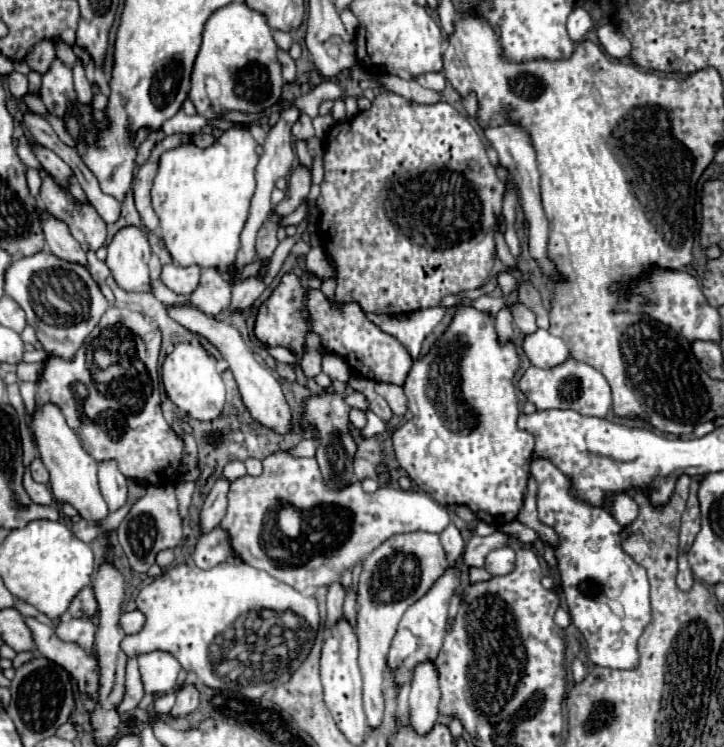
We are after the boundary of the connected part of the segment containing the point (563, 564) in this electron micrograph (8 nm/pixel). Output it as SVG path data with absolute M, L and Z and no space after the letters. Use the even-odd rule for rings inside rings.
M535 457L531 463L531 475L537 481L537 511L539 521L555 529L559 541L555 547L559 583L565 595L565 603L571 615L573 625L583 633L587 641L589 659L595 665L609 669L633 669L639 661L637 655L637 639L641 637L645 625L651 621L649 607L649 581L647 573L641 565L637 565L623 549L621 549L621 525L613 519L613 515L603 507L593 507L587 501L575 497L571 493L573 483L571 477L563 475L549 459Z

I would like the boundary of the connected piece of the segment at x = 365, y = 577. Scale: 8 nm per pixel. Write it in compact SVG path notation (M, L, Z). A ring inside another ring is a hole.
M415 531L393 535L377 547L363 563L357 591L357 637L359 637L359 667L363 675L363 707L369 727L377 727L383 717L383 667L389 645L395 637L403 613L421 599L435 579L449 567L439 535ZM383 557L383 563L381 563Z

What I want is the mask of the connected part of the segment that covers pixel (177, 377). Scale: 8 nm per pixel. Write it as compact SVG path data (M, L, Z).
M191 343L175 345L173 353L169 353L163 361L161 379L167 397L191 419L209 423L221 415L225 405L225 385L215 369L215 359L207 351L203 351L203 347L195 347Z

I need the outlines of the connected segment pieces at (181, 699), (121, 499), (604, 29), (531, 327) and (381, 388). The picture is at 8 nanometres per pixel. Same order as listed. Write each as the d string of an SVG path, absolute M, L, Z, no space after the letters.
M183 687L181 691L177 691L177 701L171 709L171 717L187 717L189 713L197 711L199 707L199 693L195 687Z
M99 463L99 487L109 503L109 511L117 511L127 501L127 479L115 463Z
M607 23L607 25L601 25L601 29L597 29L597 31L599 31L599 41L601 41L601 45L605 47L605 51L607 51L611 57L623 59L623 57L629 55L631 43L615 29L615 25Z
M511 305L511 311L513 311L513 321L525 335L537 331L537 317L531 309L527 309L525 305Z
M375 383L375 391L389 403L391 411L399 417L405 415L407 411L407 399L405 399L405 393L401 389L401 385L395 385L395 383Z

